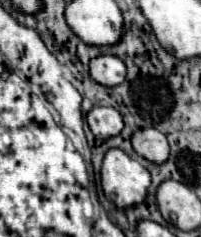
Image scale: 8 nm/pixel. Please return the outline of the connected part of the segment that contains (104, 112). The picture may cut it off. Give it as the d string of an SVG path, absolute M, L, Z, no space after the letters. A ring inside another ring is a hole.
M93 106L87 112L87 124L91 128L91 132L97 138L109 138L121 132L123 128L123 120L121 114L111 108L111 106Z

